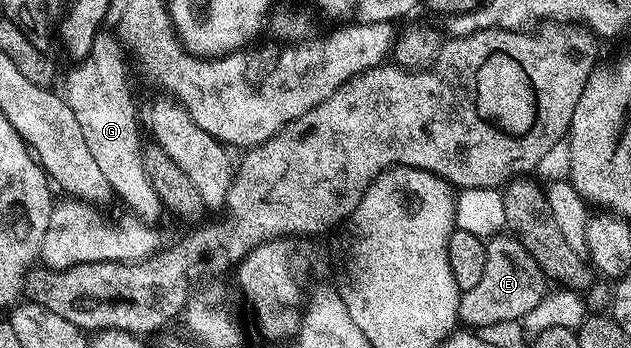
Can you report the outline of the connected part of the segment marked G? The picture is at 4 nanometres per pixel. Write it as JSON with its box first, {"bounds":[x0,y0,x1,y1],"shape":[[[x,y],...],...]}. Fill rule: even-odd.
{"bounds":[65,32,165,224],"shape":[[[109,32],[99,33],[89,55],[73,66],[67,78],[65,99],[112,193],[118,199],[120,197],[141,221],[149,224],[157,221],[165,209],[145,173],[143,141],[139,136],[135,104],[127,84],[123,48],[120,41],[112,36]]]}

